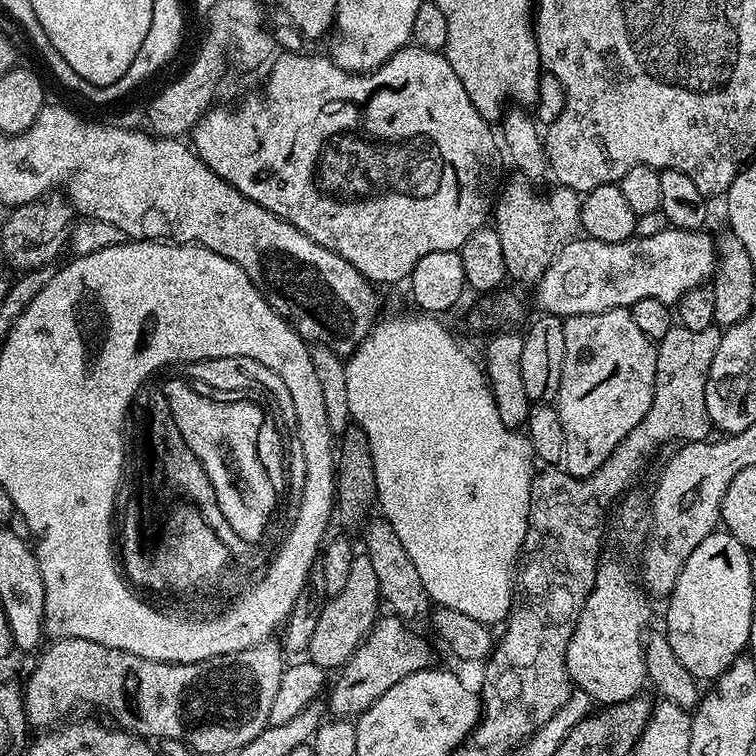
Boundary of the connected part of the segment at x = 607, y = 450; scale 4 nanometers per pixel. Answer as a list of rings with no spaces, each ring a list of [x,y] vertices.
[[[611,308],[585,316],[569,316],[564,320],[566,354],[562,362],[562,378],[554,407],[562,418],[562,434],[566,434],[562,467],[571,476],[589,476],[606,462],[606,458],[620,445],[622,438],[646,418],[656,385],[657,345],[638,328],[627,308]]]

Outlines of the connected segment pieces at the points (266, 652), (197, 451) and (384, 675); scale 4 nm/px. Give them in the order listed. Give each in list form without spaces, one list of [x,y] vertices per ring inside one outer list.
[[[86,638],[52,640],[49,648],[45,647],[39,653],[40,661],[28,676],[28,685],[23,685],[24,713],[33,729],[44,730],[63,721],[67,717],[64,715],[75,704],[93,704],[94,707],[109,712],[121,729],[141,738],[157,736],[156,740],[160,742],[178,739],[197,754],[203,752],[232,754],[236,749],[251,744],[254,738],[258,738],[258,734],[262,734],[264,728],[269,727],[270,706],[278,694],[278,686],[282,682],[282,674],[286,667],[286,653],[283,647],[274,641],[275,639],[269,638],[252,648],[243,648],[241,652],[231,652],[209,660],[167,664],[138,658],[138,654],[102,646]]]
[[[172,378],[172,388],[168,388],[166,398],[174,414],[174,420],[182,432],[186,445],[205,468],[211,485],[211,495],[216,495],[216,504],[224,515],[227,526],[235,526],[241,541],[256,540],[264,532],[268,524],[268,515],[277,503],[273,495],[268,493],[268,483],[264,481],[264,472],[260,472],[260,464],[256,464],[256,424],[260,424],[260,412],[248,404],[235,404],[233,400],[213,402],[210,397],[198,394],[198,390],[187,387],[183,379]]]
[[[384,614],[377,619],[364,641],[356,647],[344,667],[339,669],[337,676],[340,677],[332,684],[326,708],[333,717],[355,718],[382,694],[386,694],[390,686],[433,667],[431,646],[412,628],[415,627],[409,626],[395,614]]]

